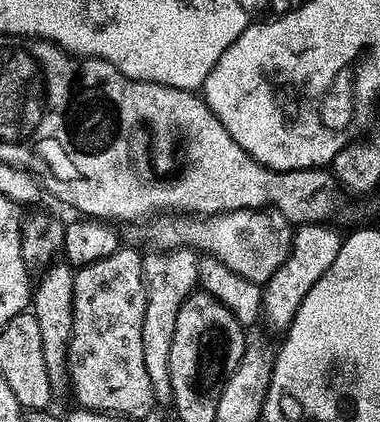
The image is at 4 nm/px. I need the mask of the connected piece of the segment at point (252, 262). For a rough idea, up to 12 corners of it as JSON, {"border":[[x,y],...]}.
{"border":[[266,210],[162,216],[155,247],[193,248],[266,283],[292,237]]}

